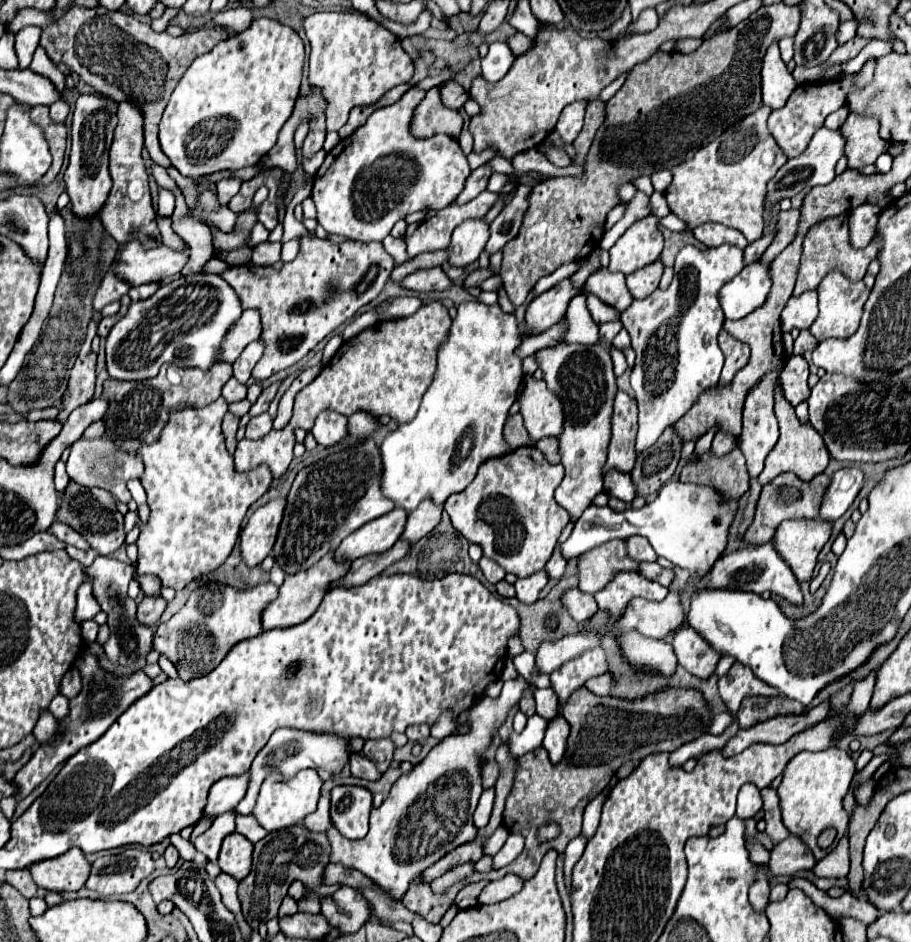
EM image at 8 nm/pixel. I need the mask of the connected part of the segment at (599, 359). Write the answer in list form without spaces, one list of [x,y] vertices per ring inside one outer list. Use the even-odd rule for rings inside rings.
[[[620,320],[600,325],[602,345],[582,347],[564,341],[552,349],[542,349],[536,353],[540,369],[544,371],[544,381],[556,395],[560,395],[564,403],[566,421],[564,433],[560,435],[560,455],[566,475],[556,489],[556,501],[570,513],[570,521],[578,521],[594,497],[602,493],[602,463],[610,441],[610,413],[616,395],[616,377],[608,347],[622,327]]]

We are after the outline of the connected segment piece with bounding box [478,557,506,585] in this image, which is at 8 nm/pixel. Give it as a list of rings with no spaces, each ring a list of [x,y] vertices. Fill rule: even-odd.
[[[482,557],[478,565],[480,565],[480,571],[484,573],[484,577],[486,577],[488,583],[494,583],[494,585],[496,585],[496,583],[502,581],[504,575],[506,575],[506,571],[502,571],[502,567],[498,567],[498,563],[494,563],[494,561],[486,559],[486,557]]]

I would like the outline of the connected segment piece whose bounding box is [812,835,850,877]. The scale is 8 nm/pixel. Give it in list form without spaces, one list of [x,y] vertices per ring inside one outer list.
[[[844,835],[836,847],[814,865],[812,873],[816,877],[846,877],[848,875],[848,837]]]

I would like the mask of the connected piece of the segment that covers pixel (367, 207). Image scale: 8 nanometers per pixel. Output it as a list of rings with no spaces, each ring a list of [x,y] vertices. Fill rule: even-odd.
[[[412,87],[392,107],[376,109],[360,129],[342,139],[326,155],[322,167],[314,175],[312,199],[316,201],[316,209],[320,215],[318,221],[328,233],[350,237],[356,241],[382,241],[390,233],[394,223],[404,219],[408,213],[424,209],[444,209],[462,193],[466,177],[470,175],[470,167],[458,141],[448,135],[418,139],[410,133],[412,111],[418,107],[424,95],[426,91]]]

